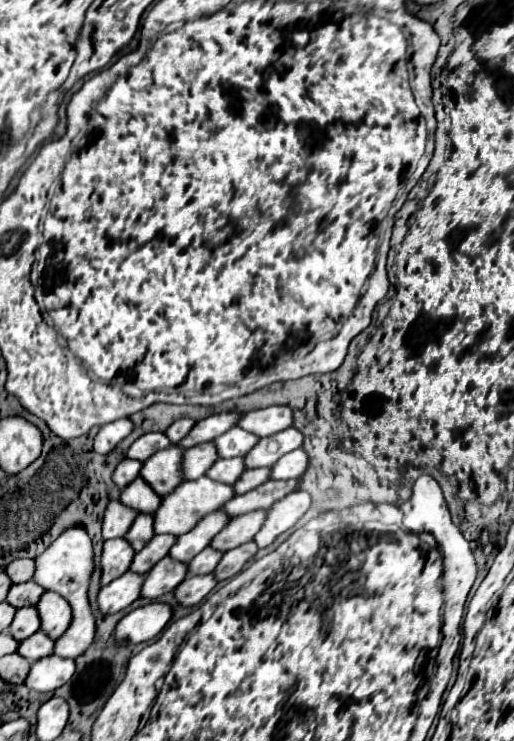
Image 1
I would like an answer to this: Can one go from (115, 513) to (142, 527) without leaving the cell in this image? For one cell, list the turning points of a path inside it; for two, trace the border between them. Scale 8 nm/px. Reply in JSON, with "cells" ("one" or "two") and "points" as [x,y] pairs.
{"cells":"two","points":[[123,537],[126,534],[126,531],[132,526],[134,519],[137,517],[137,514]]}

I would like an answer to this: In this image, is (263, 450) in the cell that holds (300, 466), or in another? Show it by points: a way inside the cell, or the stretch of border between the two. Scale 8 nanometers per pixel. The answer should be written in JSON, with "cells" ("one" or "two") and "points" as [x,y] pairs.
{"cells":"two","points":[[270,468],[286,453],[301,448]]}

